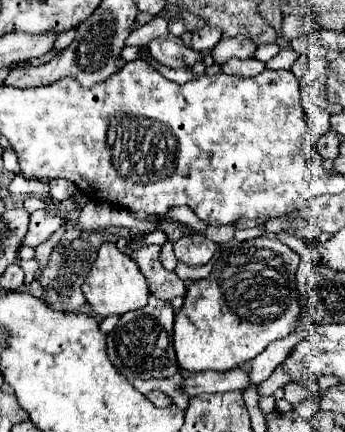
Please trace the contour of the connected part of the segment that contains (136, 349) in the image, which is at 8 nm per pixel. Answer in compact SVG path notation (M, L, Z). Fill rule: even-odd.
M149 294L149 302L141 310L127 312L119 318L117 326L107 336L107 354L111 362L125 374L129 380L133 378L169 378L179 370L175 362L173 350L173 306L169 300L157 300Z

